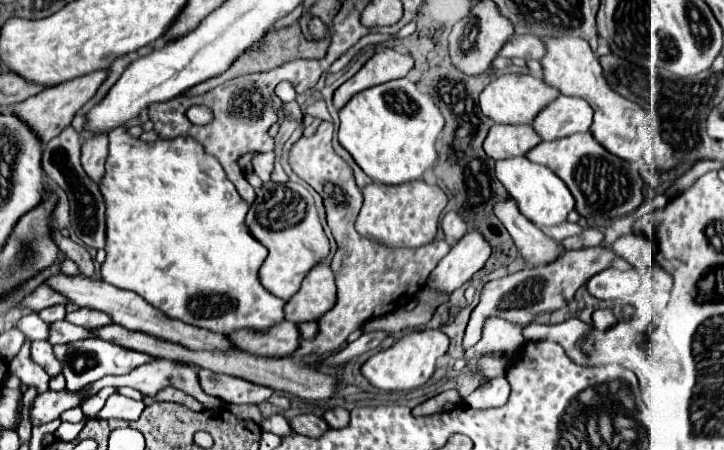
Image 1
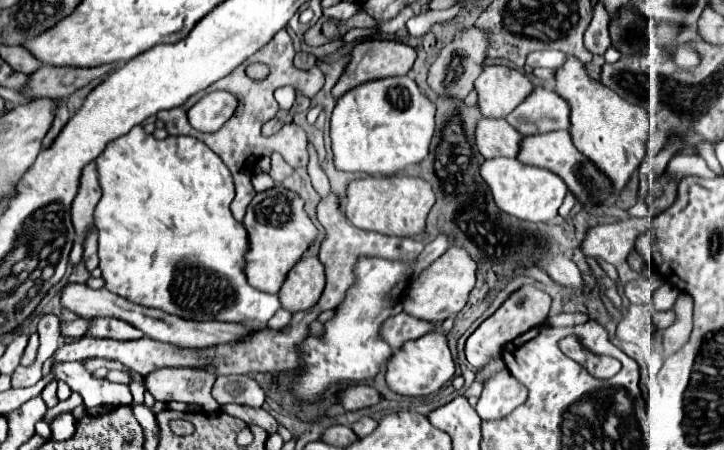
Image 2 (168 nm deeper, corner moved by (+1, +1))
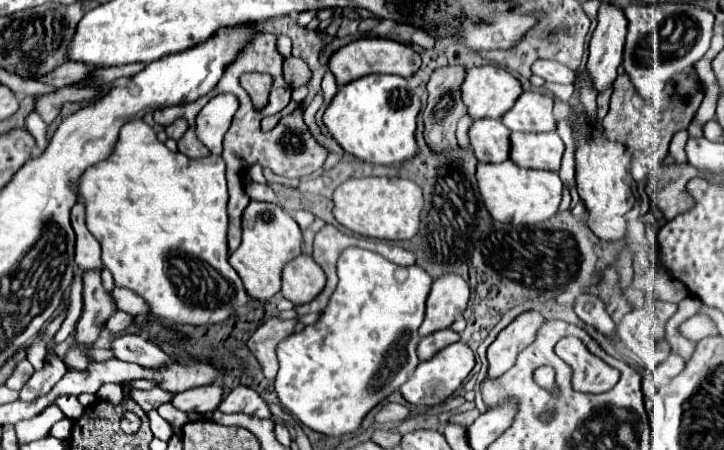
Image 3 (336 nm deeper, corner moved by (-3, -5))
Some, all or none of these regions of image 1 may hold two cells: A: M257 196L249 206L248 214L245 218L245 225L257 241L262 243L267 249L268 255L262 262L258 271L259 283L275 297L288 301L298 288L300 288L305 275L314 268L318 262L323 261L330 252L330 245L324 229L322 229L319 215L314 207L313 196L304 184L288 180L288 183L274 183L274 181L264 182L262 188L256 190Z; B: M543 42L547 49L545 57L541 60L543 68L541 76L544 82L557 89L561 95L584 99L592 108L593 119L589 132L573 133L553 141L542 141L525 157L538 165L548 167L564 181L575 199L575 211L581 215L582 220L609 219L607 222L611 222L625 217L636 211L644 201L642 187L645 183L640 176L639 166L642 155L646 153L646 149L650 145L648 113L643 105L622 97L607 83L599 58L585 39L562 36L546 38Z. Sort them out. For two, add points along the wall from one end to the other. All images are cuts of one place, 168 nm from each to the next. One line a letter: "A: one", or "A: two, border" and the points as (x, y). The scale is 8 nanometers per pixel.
A: one
B: two, border (588, 133), (613, 154), (629, 162), (637, 161), (639, 163)

